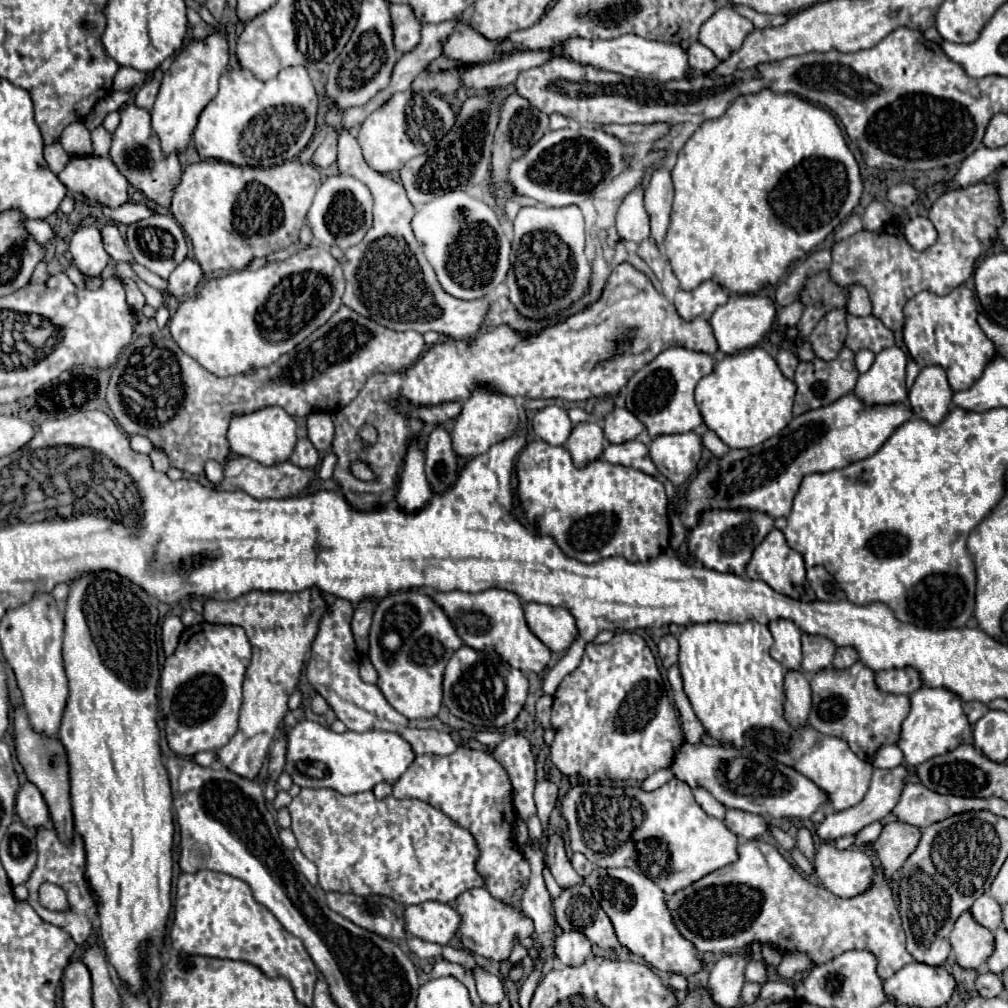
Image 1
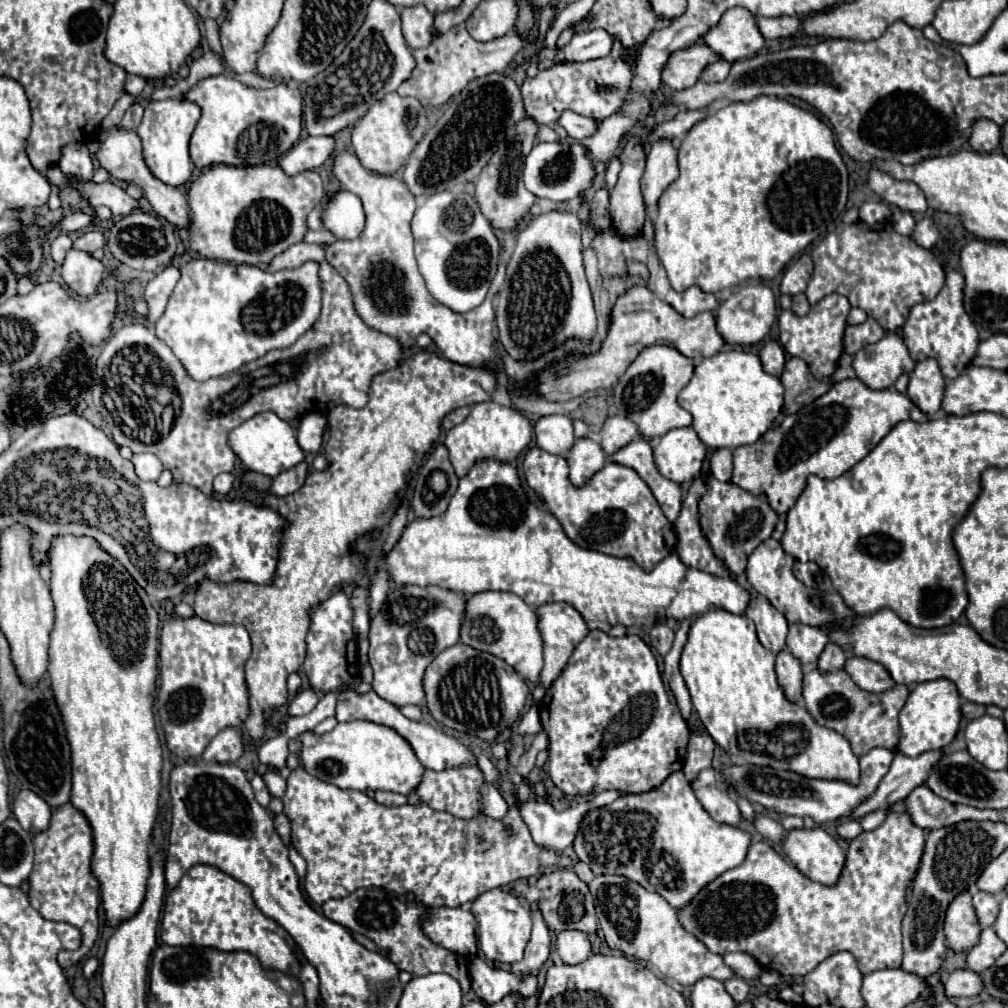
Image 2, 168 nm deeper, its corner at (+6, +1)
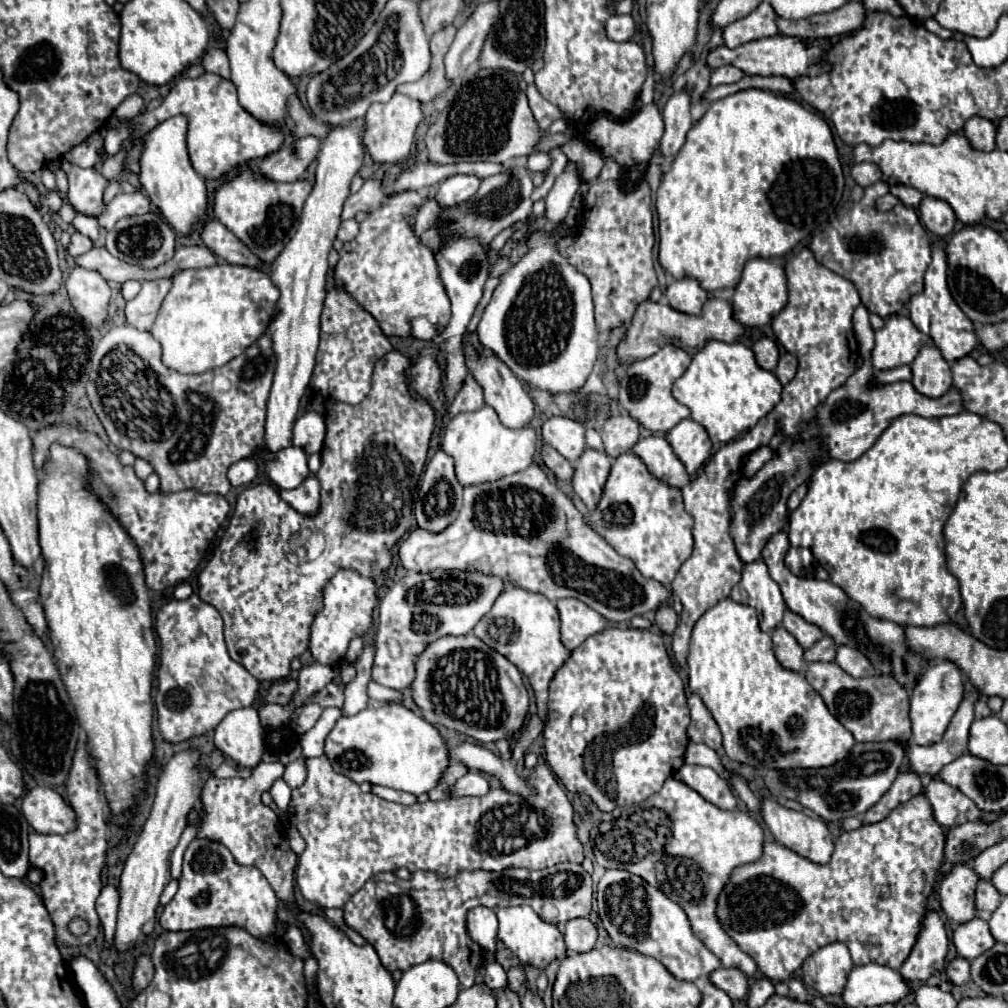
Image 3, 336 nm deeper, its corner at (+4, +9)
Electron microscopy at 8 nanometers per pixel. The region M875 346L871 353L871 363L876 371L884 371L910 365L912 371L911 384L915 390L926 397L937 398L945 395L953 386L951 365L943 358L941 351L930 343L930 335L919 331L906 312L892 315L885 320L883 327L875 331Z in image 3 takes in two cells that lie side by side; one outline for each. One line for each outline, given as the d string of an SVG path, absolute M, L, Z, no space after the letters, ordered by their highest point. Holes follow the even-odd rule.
M906 312L886 319L874 337L875 346L871 353L874 372L911 366L921 346L931 342L930 335L919 331Z
M932 343L921 346L910 368L912 371L910 383L921 395L941 397L953 386L951 365Z

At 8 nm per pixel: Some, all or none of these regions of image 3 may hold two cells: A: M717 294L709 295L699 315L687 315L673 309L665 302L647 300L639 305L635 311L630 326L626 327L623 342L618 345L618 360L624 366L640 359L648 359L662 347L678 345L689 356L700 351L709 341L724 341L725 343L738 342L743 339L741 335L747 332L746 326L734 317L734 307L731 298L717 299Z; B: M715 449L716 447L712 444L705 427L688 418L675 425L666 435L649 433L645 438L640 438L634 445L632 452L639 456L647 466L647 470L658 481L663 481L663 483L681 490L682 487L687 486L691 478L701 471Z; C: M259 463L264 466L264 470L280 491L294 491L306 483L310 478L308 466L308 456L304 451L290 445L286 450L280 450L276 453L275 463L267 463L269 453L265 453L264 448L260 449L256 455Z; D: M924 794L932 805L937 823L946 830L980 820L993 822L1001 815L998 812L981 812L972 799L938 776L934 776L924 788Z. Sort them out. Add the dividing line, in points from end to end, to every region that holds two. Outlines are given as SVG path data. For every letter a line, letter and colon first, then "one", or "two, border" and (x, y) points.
A: one
B: two, border (665, 435), (672, 451), (682, 463), (690, 478)
C: one
D: one

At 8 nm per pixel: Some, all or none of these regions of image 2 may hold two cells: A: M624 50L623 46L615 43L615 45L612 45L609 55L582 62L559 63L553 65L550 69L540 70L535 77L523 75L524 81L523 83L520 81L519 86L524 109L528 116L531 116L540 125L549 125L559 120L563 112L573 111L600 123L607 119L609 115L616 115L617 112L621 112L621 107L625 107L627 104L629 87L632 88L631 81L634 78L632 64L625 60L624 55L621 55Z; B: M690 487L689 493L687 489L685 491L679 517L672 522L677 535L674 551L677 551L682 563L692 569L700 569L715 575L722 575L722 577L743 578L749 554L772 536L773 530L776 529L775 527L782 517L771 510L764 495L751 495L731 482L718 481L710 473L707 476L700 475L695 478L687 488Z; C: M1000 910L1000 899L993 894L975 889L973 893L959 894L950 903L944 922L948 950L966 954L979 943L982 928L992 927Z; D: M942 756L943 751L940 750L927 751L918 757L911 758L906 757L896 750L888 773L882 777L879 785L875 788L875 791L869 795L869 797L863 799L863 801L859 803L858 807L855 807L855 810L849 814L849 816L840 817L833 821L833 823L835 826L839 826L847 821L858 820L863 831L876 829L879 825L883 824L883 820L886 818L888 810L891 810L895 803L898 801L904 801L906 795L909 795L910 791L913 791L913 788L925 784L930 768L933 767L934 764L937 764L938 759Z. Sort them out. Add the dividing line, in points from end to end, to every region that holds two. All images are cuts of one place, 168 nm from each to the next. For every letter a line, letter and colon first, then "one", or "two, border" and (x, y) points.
A: one
B: two, border (706, 476), (704, 479), (704, 490), (697, 502), (700, 530), (712, 552), (736, 577)
C: two, border (972, 893), (971, 904), (981, 928)
D: two, border (887, 810), (872, 810), (858, 820)

